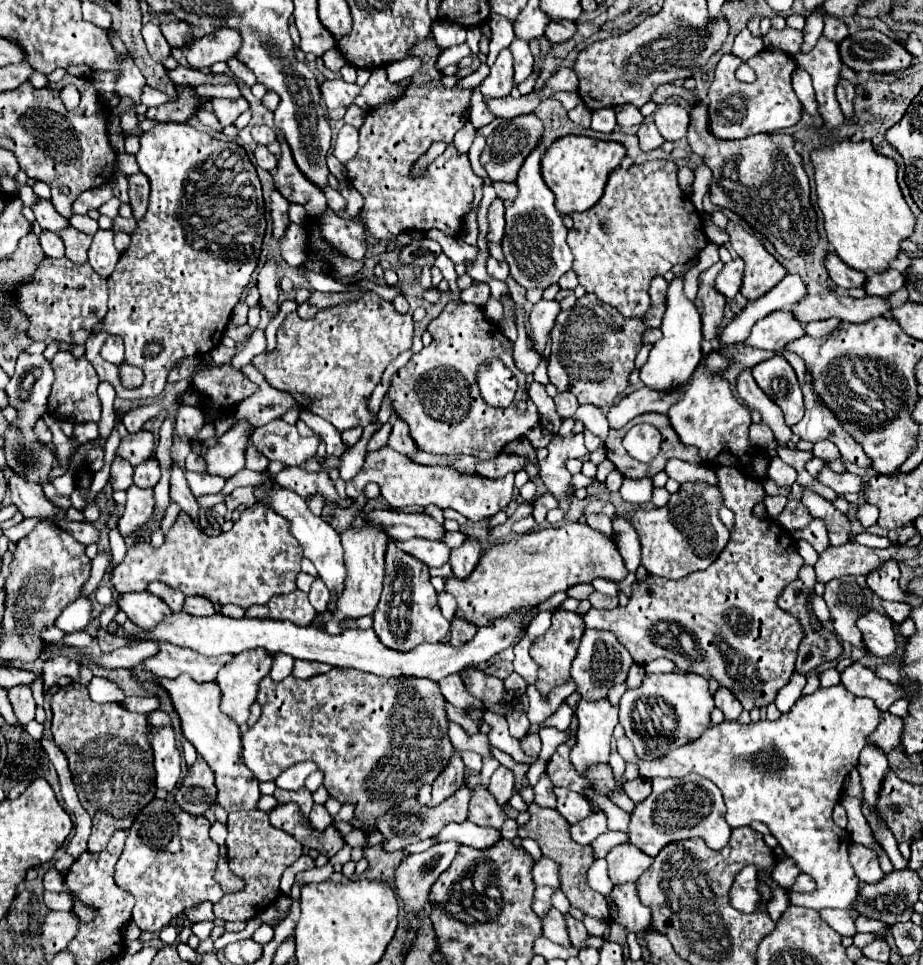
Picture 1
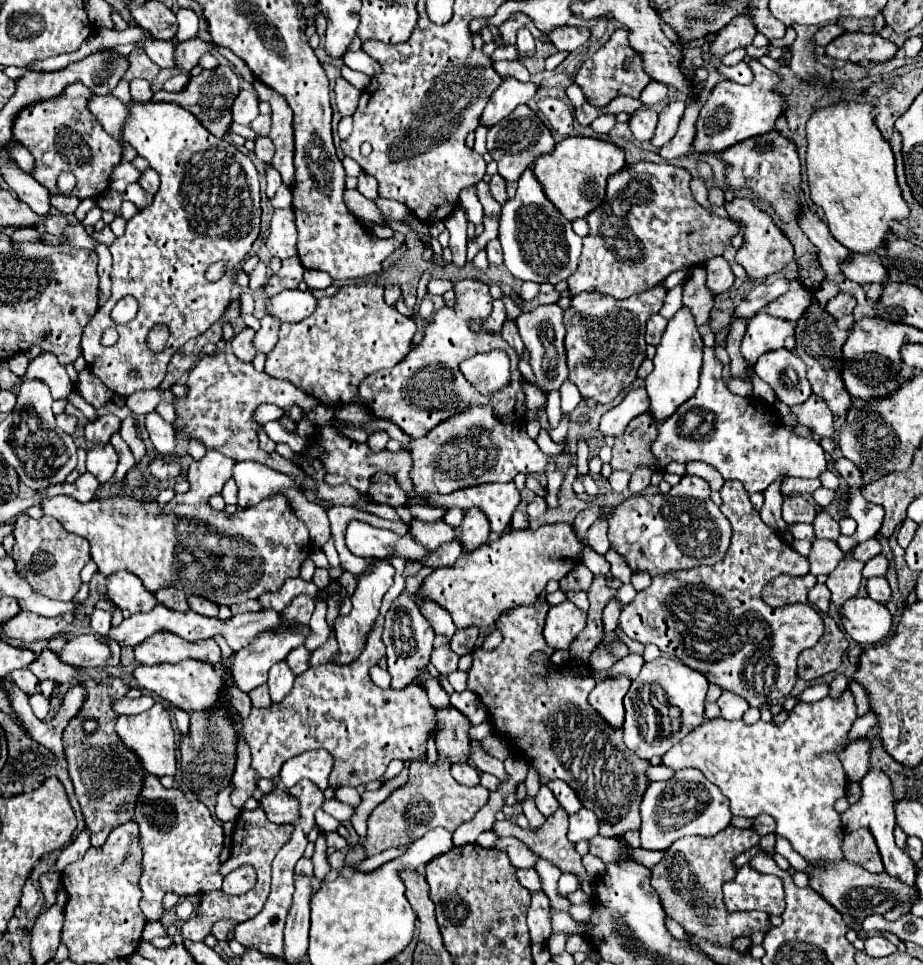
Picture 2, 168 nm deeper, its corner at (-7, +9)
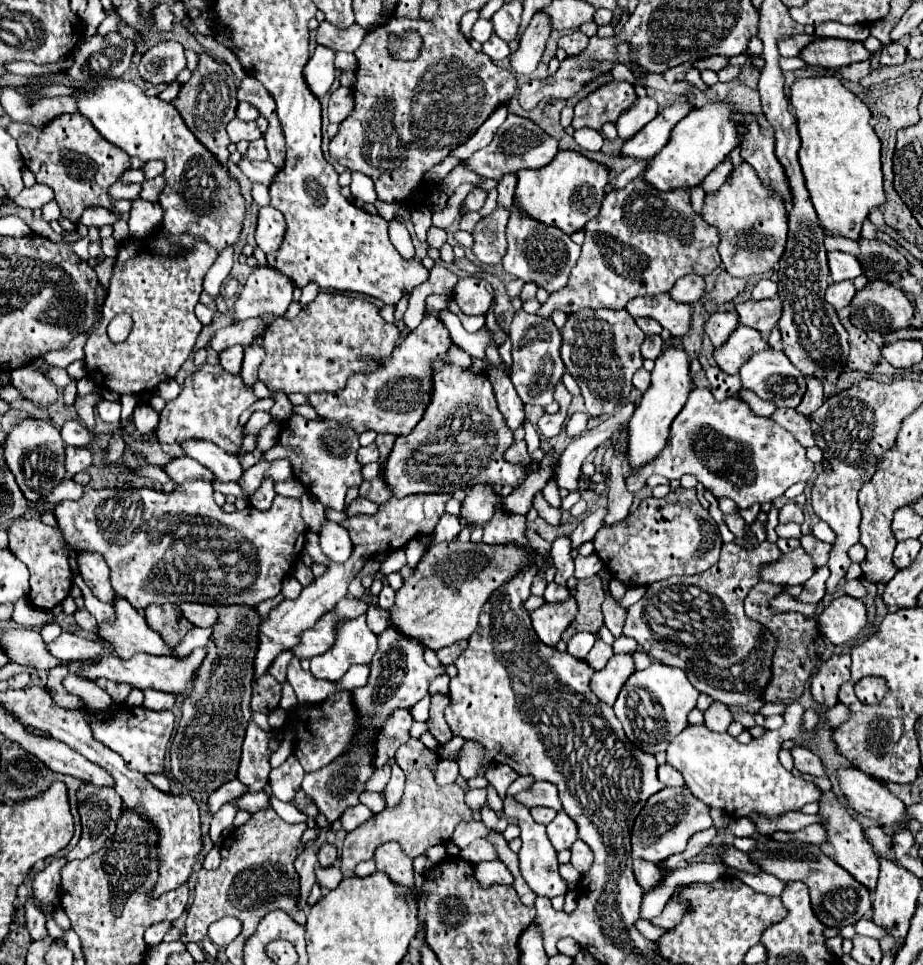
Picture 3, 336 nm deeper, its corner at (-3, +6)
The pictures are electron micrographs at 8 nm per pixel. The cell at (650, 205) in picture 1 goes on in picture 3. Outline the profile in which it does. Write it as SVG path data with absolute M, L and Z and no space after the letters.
M637 176L621 190L611 190L603 204L597 218L589 220L585 226L585 242L581 248L581 256L573 268L573 274L567 286L559 292L553 292L543 308L537 312L543 318L549 318L555 308L573 314L581 308L625 308L637 296L647 294L661 294L673 288L673 284L687 276L687 274L711 274L719 264L719 246L721 238L715 226L703 222L701 214L691 208L689 192L683 188L661 192L653 188L643 176Z

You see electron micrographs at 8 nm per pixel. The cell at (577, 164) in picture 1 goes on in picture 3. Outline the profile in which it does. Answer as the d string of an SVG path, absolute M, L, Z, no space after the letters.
M559 150L547 166L517 172L515 202L539 222L547 222L547 226L557 226L565 234L573 234L583 230L585 224L599 214L607 184L609 168L605 164L599 164L575 150Z

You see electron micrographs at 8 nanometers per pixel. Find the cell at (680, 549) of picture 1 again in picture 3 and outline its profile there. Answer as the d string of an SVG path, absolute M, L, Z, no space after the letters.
M677 488L665 498L645 498L625 520L603 526L595 536L595 552L613 578L627 586L649 586L673 574L699 574L719 562L721 534L709 510L697 500L697 490Z

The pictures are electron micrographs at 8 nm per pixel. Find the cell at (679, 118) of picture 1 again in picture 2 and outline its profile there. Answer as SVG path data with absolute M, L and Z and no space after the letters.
M671 101L665 105L665 109L659 113L657 131L651 141L653 147L661 149L665 143L669 143L675 137L679 121L683 119L683 111L685 111L685 101Z

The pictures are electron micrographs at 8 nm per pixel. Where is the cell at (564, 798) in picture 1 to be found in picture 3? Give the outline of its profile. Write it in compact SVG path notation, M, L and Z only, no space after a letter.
M535 782L531 788L519 792L515 796L515 800L519 800L521 804L525 804L527 808L533 806L547 806L553 810L563 810L563 804L559 800L559 792L551 782Z

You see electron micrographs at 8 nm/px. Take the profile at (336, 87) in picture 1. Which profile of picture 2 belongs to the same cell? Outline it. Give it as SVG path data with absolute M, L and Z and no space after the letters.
M343 77L337 79L335 83L335 105L341 115L353 115L359 103L361 91L355 89L351 83L347 83Z

